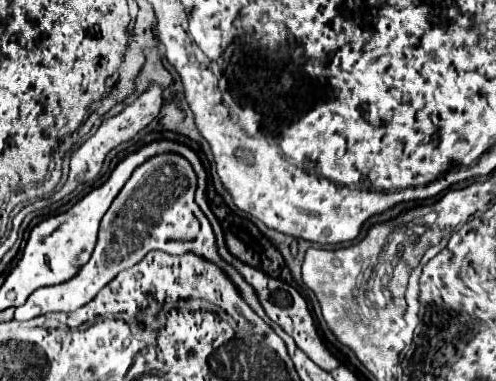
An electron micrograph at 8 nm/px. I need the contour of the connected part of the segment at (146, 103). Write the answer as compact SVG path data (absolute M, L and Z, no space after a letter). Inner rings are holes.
M152 85L146 93L142 93L132 105L128 105L120 115L116 117L110 117L110 119L104 119L102 125L98 127L98 131L86 141L82 143L82 147L78 147L74 153L72 153L72 159L70 159L70 175L68 175L68 181L64 183L62 187L62 197L68 195L70 191L74 191L80 183L84 181L90 181L94 179L100 169L102 169L102 163L104 163L104 157L120 143L124 141L130 141L136 133L140 133L144 127L148 127L156 115L160 113L160 107L162 107L162 89L158 85Z

